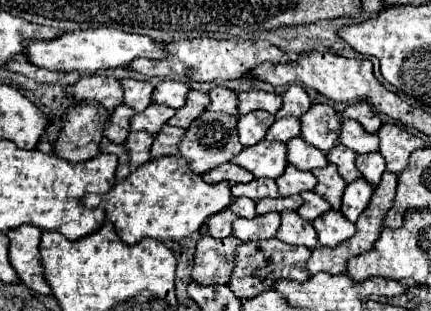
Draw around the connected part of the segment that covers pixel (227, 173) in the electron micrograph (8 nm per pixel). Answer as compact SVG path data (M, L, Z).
M226 163L226 165L218 165L218 169L212 169L210 173L202 175L208 183L216 183L216 181L230 181L230 183L250 183L254 179L254 175L234 163Z

